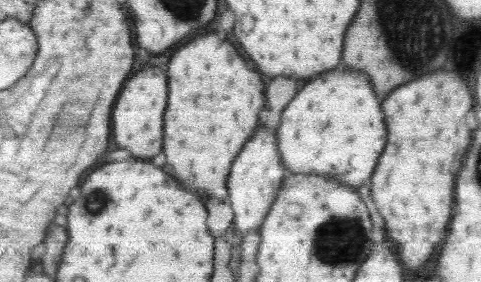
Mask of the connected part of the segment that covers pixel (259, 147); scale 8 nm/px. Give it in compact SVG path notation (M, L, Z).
M258 124L250 142L240 150L232 163L227 179L228 204L234 214L234 230L241 239L250 232L256 232L264 222L265 216L276 201L277 194L288 171L282 166L278 146L276 146L276 130L268 130Z

